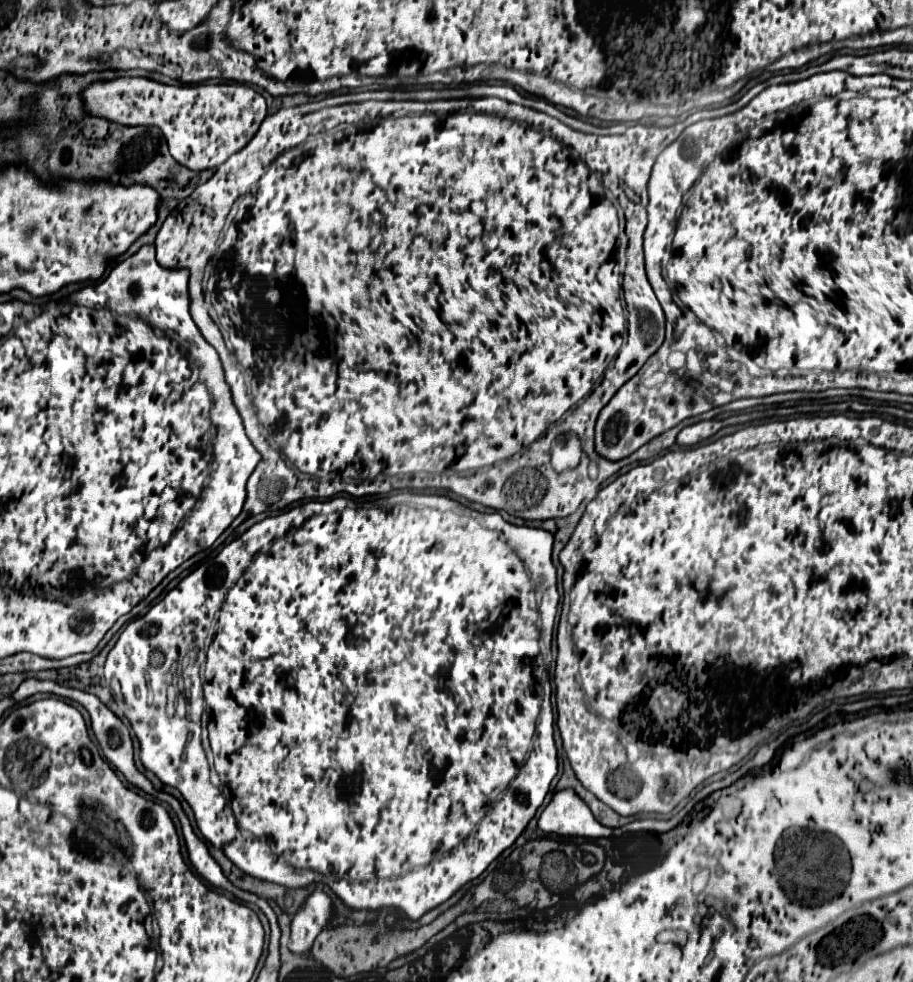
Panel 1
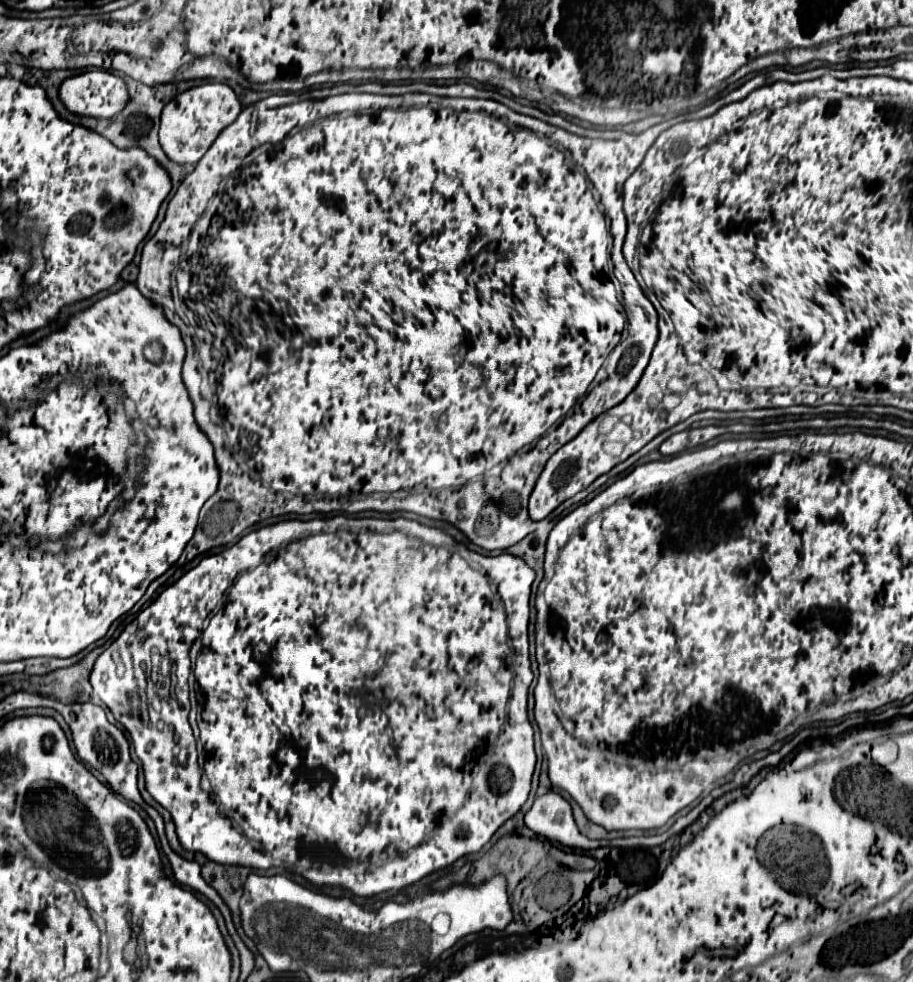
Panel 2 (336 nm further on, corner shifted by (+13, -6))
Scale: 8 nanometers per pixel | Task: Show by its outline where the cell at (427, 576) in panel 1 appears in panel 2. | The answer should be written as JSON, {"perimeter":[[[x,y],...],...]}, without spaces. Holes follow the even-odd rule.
{"perimeter":[[[335,516],[307,522],[285,520],[253,530],[231,548],[203,558],[193,570],[163,590],[159,598],[151,602],[131,624],[127,624],[121,636],[95,660],[91,686],[101,702],[111,710],[115,720],[129,732],[135,756],[141,760],[145,772],[147,792],[165,810],[169,810],[179,842],[185,850],[201,852],[219,864],[237,864],[263,870],[275,866],[285,870],[295,868],[293,872],[313,872],[307,874],[307,878],[313,878],[315,884],[335,884],[351,890],[357,896],[399,890],[439,868],[453,864],[457,858],[469,852],[479,852],[491,840],[497,828],[519,812],[529,796],[531,776],[537,760],[533,750],[533,728],[527,718],[527,688],[533,680],[527,642],[529,594],[533,580],[535,572],[523,560],[507,552],[495,558],[479,556],[464,544],[453,540],[443,528],[427,528],[405,518],[355,520],[347,516]],[[473,568],[481,568],[481,572]],[[205,616],[211,616],[211,620],[203,630]],[[199,634],[203,648],[195,664],[195,676],[205,708],[199,730],[207,752],[205,774],[211,782],[211,794],[201,788],[195,736],[187,720],[191,710],[187,690],[187,676],[191,672],[189,650]],[[153,650],[157,650],[157,660]],[[483,752],[485,766],[481,766],[479,760]],[[233,774],[237,774],[235,780],[231,780]]]}

